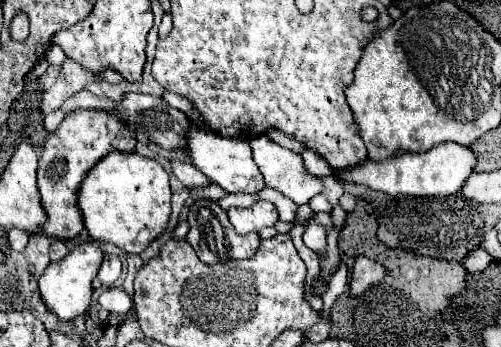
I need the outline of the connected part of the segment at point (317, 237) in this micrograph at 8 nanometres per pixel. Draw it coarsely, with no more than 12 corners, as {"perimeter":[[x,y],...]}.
{"perimeter":[[311,223],[303,233],[303,242],[311,250],[323,250],[326,228]]}

